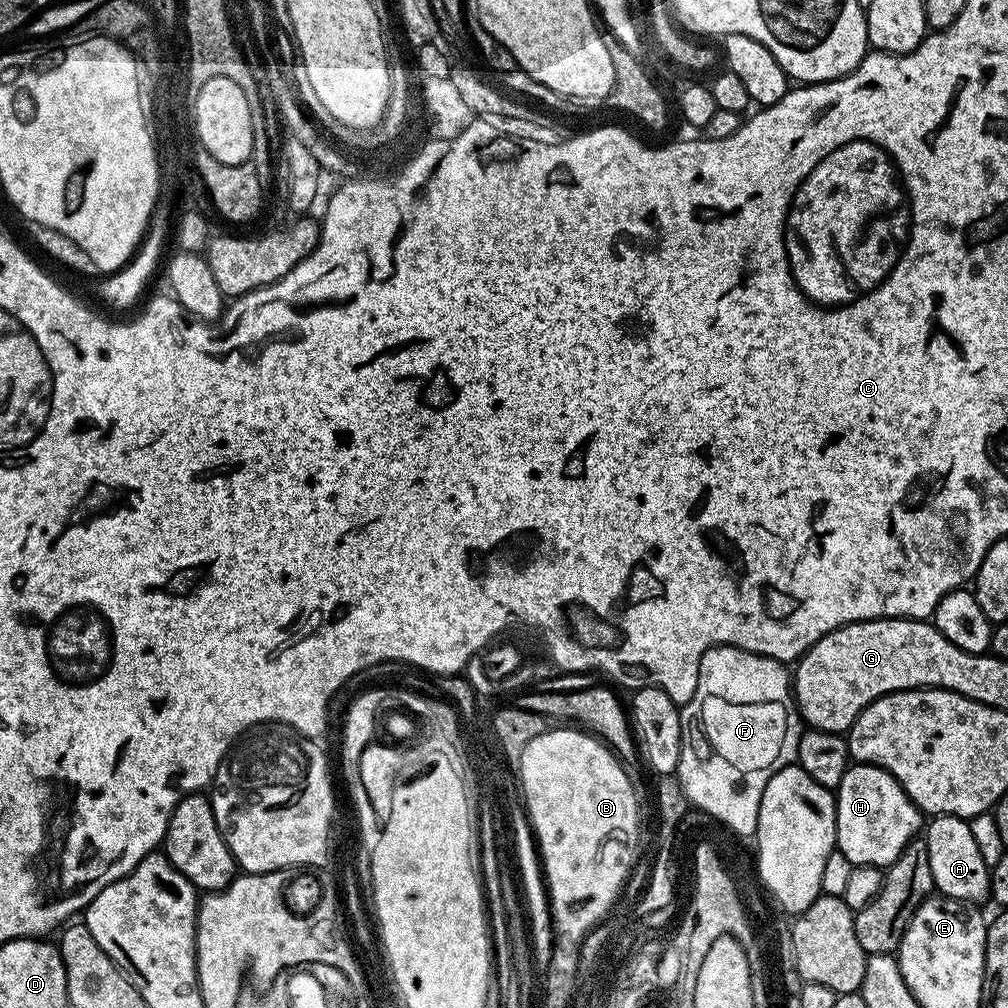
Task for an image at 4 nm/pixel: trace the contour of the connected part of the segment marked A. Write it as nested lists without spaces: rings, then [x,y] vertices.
[[[932,816],[927,821],[926,839],[928,841],[928,853],[930,854],[930,870],[934,874],[936,883],[935,891],[941,896],[949,896],[955,900],[965,902],[980,902],[976,900],[988,900],[988,874],[990,866],[982,858],[978,851],[978,845],[974,842],[972,825],[961,816]]]

